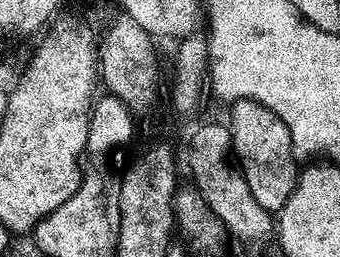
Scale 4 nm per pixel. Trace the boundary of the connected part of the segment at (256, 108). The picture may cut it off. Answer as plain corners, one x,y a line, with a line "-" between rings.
251,99
232,101
227,118
233,140
233,156
255,200
268,212
278,213
295,190
301,173
292,153
292,135
281,118
264,104

